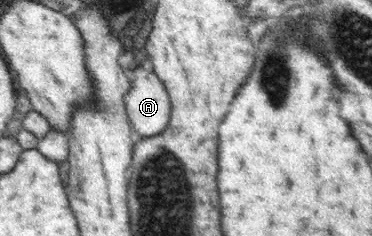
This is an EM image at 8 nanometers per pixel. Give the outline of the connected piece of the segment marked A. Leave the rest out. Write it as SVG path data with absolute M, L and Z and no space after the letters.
M142 67L129 73L131 86L124 96L128 119L142 138L167 128L171 103L165 85L152 71Z

